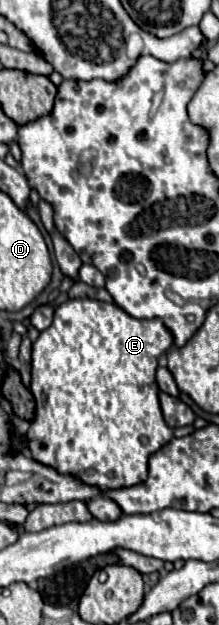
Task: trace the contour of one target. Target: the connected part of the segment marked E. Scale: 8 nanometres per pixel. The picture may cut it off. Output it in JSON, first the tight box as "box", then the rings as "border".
{"box":[26,298,172,490],"border":[[[74,298],[74,300],[66,300],[64,304],[60,304],[54,312],[52,326],[42,330],[38,340],[32,344],[32,384],[30,384],[30,390],[32,390],[34,400],[36,400],[36,418],[30,422],[30,430],[26,434],[30,436],[28,448],[34,456],[34,460],[56,468],[62,474],[72,474],[72,476],[80,478],[82,482],[98,486],[102,490],[134,486],[134,484],[144,482],[148,476],[148,458],[154,452],[158,452],[172,438],[172,430],[168,428],[168,424],[162,418],[162,410],[160,410],[160,402],[158,402],[158,384],[154,380],[156,368],[158,368],[158,358],[170,346],[172,346],[172,336],[166,330],[166,326],[162,324],[162,320],[158,320],[158,318],[138,320],[138,318],[132,318],[130,314],[126,314],[120,306],[116,306],[112,302],[100,302],[94,298]]]}

